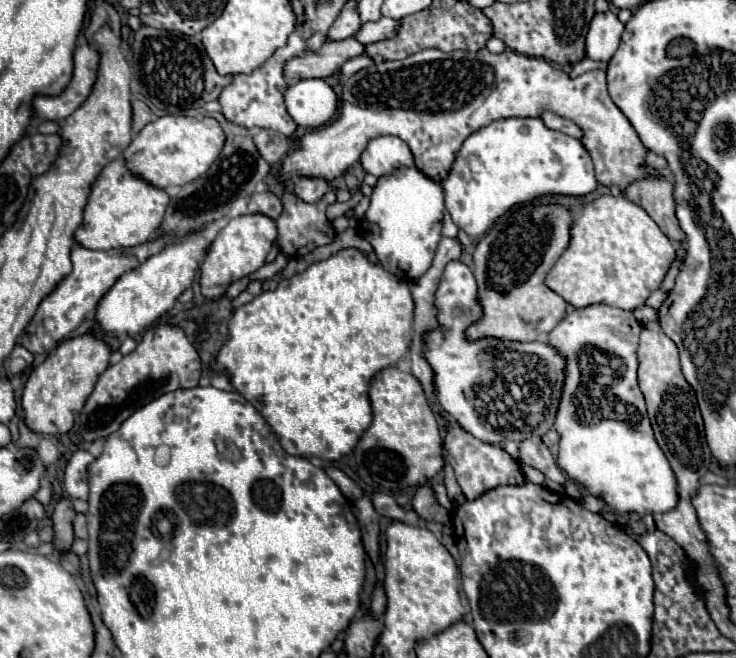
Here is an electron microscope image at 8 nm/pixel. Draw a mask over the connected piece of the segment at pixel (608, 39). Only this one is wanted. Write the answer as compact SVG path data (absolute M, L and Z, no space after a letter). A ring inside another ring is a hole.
M614 11L596 13L586 37L586 57L594 61L610 61L620 45L622 31L624 23Z

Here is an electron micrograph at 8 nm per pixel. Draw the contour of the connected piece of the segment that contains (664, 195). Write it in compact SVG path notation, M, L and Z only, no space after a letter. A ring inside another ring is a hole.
M646 175L642 179L632 181L624 191L622 189L612 189L616 197L626 197L640 207L646 209L646 213L658 223L658 227L666 233L666 237L674 243L680 245L686 235L678 225L678 219L674 215L674 199L672 199L672 183L664 177L656 175Z

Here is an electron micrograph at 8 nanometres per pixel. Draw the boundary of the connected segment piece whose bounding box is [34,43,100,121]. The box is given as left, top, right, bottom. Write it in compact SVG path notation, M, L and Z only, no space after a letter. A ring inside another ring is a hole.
M90 43L78 45L74 51L74 77L58 97L36 97L34 115L62 121L72 115L90 95L100 65L100 53Z

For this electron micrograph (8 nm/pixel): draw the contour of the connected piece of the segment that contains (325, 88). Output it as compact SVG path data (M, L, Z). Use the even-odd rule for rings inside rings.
M302 79L288 87L286 107L290 117L306 129L318 129L338 115L340 99L324 79Z

